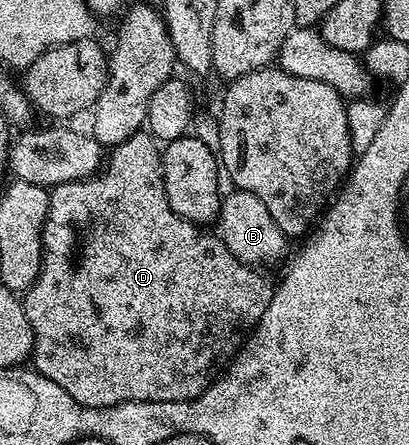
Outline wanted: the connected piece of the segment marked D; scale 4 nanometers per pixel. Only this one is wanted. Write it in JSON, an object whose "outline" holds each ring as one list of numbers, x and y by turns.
{"outline":[[140,132,129,136,122,144,114,147,98,173,79,181,61,183,50,191,49,212,43,225,43,263,35,283,22,295,25,316,33,328,35,348,33,366,41,376,61,384,73,400,86,406,112,406,122,402,191,402,209,388,212,381,220,377,221,371,239,352,239,347,247,341,255,325,265,316,269,300,275,286,266,278,262,269,246,266,229,248,225,248,218,233,209,231,200,223,185,220,173,208,165,196,163,160,161,146,150,133]]}

